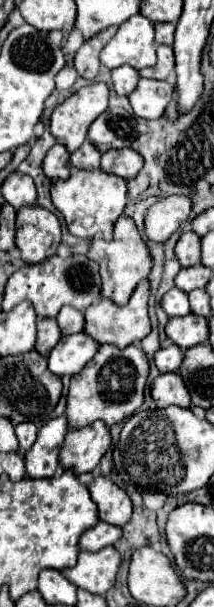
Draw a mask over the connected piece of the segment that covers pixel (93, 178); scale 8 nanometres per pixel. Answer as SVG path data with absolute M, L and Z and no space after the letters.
M101 169L73 171L67 181L61 181L61 179L53 181L51 201L55 209L65 217L65 223L71 235L81 239L91 239L101 231L105 239L111 239L115 221L119 219L119 215L127 205L127 181L119 179L117 175L105 173Z

